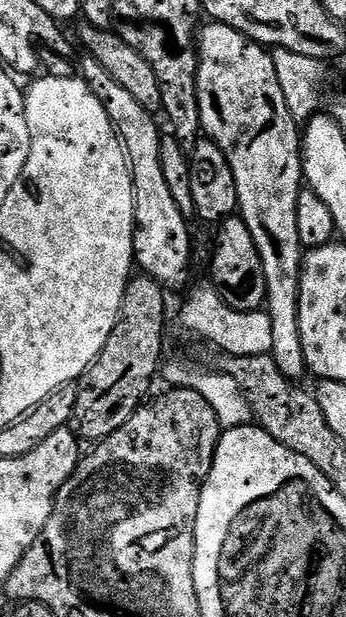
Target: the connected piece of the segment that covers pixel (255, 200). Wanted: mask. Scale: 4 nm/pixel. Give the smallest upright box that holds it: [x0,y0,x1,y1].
[197,22,307,382]

